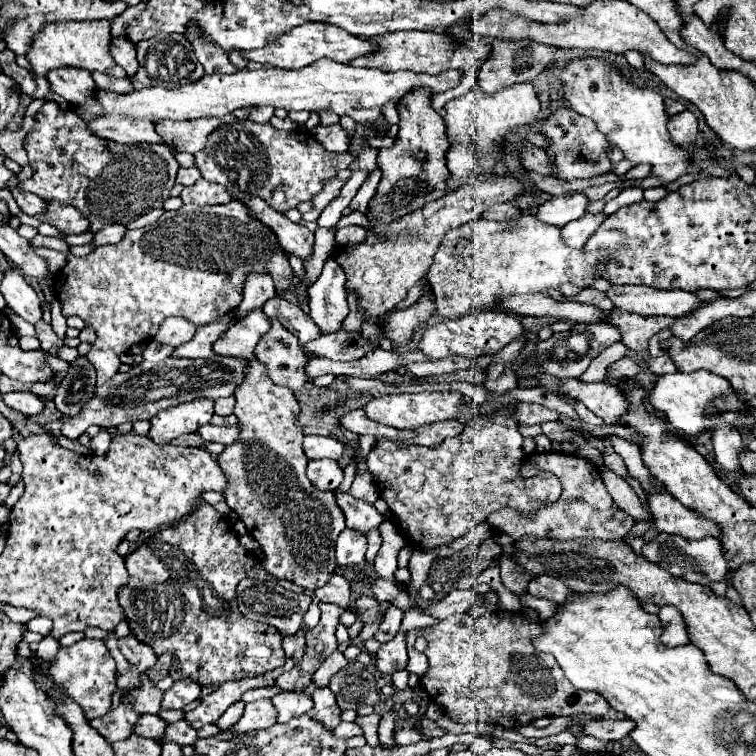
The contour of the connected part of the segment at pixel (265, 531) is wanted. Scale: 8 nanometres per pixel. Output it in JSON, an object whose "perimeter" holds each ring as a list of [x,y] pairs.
{"perimeter":[[[252,359],[248,363],[246,379],[236,389],[234,397],[236,397],[234,415],[242,425],[242,433],[234,445],[226,447],[218,455],[218,463],[228,477],[228,487],[224,491],[226,503],[232,511],[238,513],[240,521],[244,521],[244,525],[248,527],[248,533],[260,543],[260,549],[266,555],[264,569],[276,579],[286,579],[294,585],[300,585],[302,589],[314,591],[326,585],[326,581],[334,575],[334,569],[338,567],[334,545],[338,535],[346,529],[346,523],[334,493],[316,489],[306,477],[308,457],[304,455],[304,449],[302,449],[304,433],[298,421],[298,415],[300,415],[298,401],[288,387],[280,387],[270,381],[264,365],[258,359]]]}

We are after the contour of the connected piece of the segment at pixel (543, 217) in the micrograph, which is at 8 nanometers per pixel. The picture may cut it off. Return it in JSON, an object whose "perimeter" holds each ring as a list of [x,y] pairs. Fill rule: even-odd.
{"perimeter":[[[572,193],[572,195],[558,195],[538,207],[538,217],[544,223],[564,227],[566,223],[580,219],[586,213],[588,197],[584,193]]]}

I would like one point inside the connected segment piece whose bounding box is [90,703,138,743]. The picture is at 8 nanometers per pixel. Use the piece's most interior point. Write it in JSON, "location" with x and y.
{"location":[119,724]}

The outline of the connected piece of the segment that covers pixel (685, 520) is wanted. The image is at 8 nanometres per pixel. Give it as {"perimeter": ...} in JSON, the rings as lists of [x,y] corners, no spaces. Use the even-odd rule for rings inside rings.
{"perimeter":[[[670,493],[648,495],[648,501],[658,531],[680,535],[684,539],[704,539],[708,535],[720,537],[720,527],[696,511],[684,507]]]}

